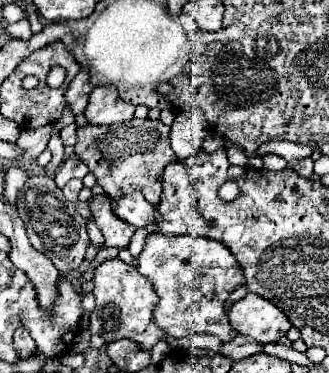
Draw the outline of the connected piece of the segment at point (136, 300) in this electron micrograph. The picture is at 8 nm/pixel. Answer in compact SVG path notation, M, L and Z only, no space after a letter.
M119 258L103 262L93 276L93 294L95 294L95 310L91 314L91 332L99 334L105 342L115 342L115 340L131 340L141 346L141 350L151 350L159 340L165 340L171 348L207 348L213 352L219 352L221 340L217 336L207 336L207 334L195 334L195 338L171 338L165 330L157 328L153 320L153 308L157 306L159 298L153 290L153 284L137 272L135 266L121 262Z

